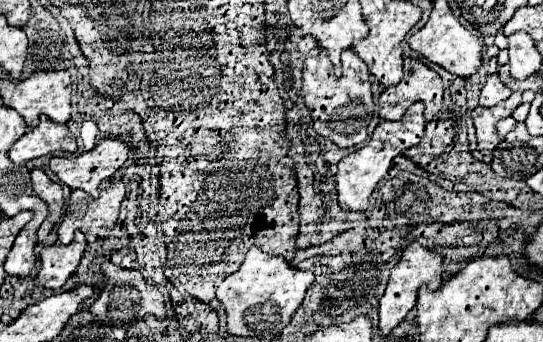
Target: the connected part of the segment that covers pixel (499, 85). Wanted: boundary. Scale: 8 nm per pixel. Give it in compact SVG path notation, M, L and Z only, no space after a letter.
M488 75L488 81L480 93L480 105L482 107L494 107L500 101L508 99L512 95L512 91L498 79L498 75Z

